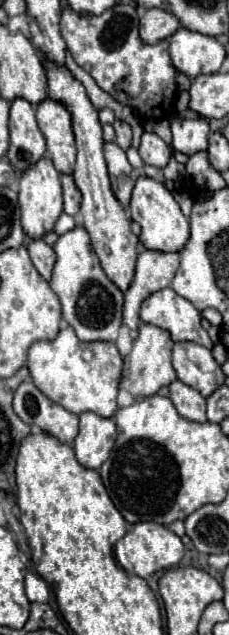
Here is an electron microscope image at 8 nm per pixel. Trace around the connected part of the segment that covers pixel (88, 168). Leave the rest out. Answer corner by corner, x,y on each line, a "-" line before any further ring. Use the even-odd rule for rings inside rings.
43,60
43,68
49,78
49,98
57,104
63,104
69,110
73,120
73,134
77,142
77,162
75,162
73,178
79,192
83,194
83,200
81,200
83,226
91,236
93,250
99,256
101,268
105,270
107,278
121,292
125,292
129,288
129,282
133,282
133,266
137,262
139,238
131,232
131,222
111,190
107,162
103,158
103,126
99,122
99,112
91,104
85,86
71,74
67,66
53,66
53,62

